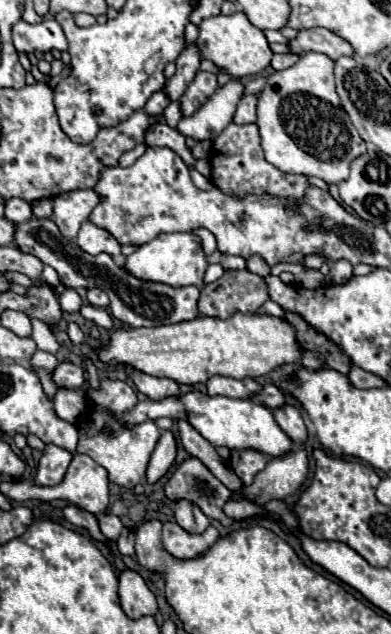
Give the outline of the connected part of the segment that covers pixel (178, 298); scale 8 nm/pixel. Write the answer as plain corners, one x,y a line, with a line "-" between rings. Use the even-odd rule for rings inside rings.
30,219
24,223
16,223
16,245
20,251
30,253
38,257
42,263
54,267
60,275
60,281
70,287
100,287
108,293
112,303
112,317
120,319
122,323
130,327
158,327
158,325
172,325
196,319
200,315
198,311
198,299
200,289
194,285
174,289
164,283
152,283
152,281
140,281
132,277
128,271
118,267
110,255
88,255
80,251
80,247
64,239
58,231
58,227
52,223
52,219

